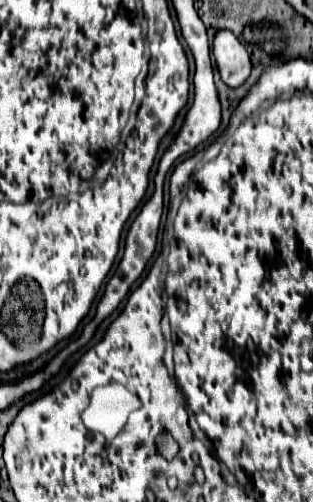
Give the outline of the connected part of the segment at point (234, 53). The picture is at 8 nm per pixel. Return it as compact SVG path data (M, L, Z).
M230 30L216 32L214 56L216 56L218 72L224 84L228 84L230 88L238 88L248 80L252 72L250 54Z

